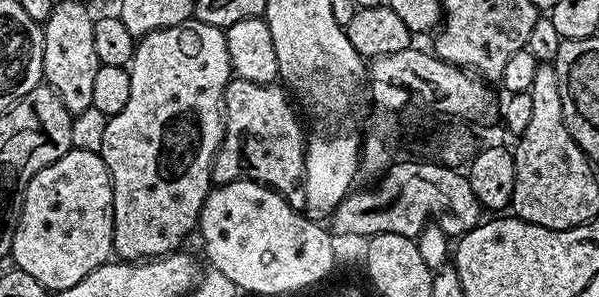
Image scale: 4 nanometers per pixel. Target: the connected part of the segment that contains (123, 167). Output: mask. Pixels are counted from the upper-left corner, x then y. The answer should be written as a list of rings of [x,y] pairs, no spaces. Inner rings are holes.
[[[189,19],[174,27],[150,31],[136,42],[128,69],[130,99],[118,115],[103,122],[104,134],[98,144],[112,180],[112,248],[119,260],[135,263],[177,252],[197,228],[208,190],[214,185],[212,160],[224,139],[224,89],[234,76],[224,34],[225,30],[210,23]]]

